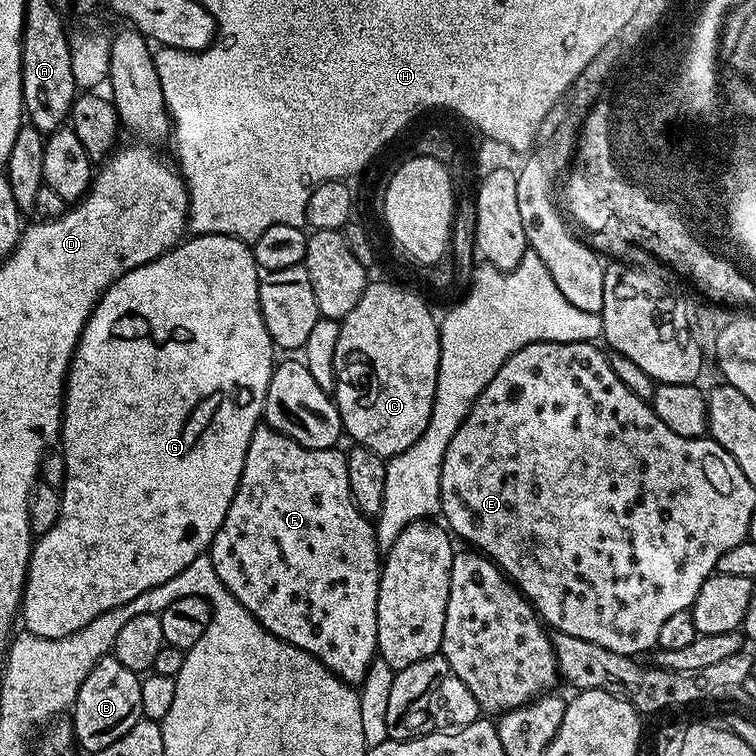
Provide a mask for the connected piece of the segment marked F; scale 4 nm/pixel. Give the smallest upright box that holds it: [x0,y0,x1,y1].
[210,426,382,686]

